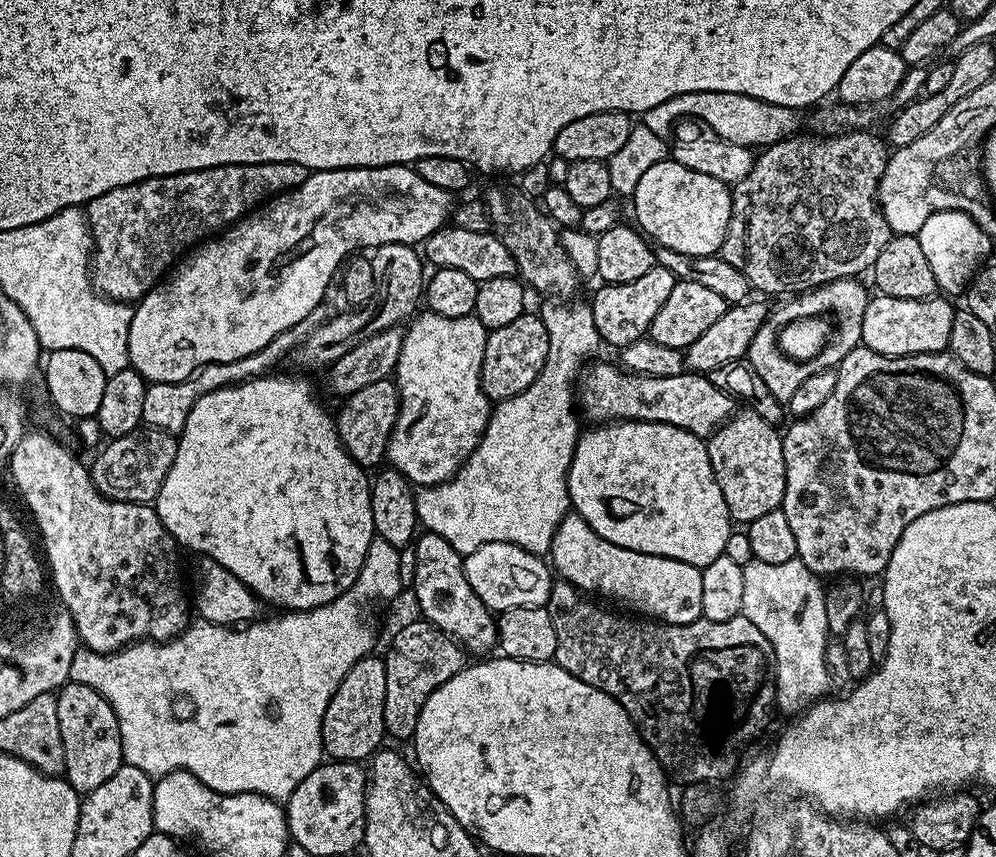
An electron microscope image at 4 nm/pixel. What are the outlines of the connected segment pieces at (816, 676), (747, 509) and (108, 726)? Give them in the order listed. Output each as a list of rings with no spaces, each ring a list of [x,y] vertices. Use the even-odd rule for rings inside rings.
[[[799,558],[790,562],[758,562],[744,565],[742,614],[766,638],[772,647],[776,666],[775,707],[799,714],[829,691],[826,674],[826,648],[830,639],[826,618],[826,588]]]
[[[733,411],[731,418],[706,440],[718,490],[722,490],[722,498],[726,498],[729,516],[740,526],[746,526],[754,522],[754,518],[762,518],[762,514],[770,514],[770,510],[781,507],[786,494],[783,435],[777,425],[766,422],[766,418],[757,412],[744,411]]]
[[[65,684],[59,689],[56,701],[64,751],[63,779],[81,794],[98,790],[98,786],[107,782],[114,775],[114,770],[118,770],[124,763],[118,718],[106,698],[102,698],[98,692],[85,684]]]

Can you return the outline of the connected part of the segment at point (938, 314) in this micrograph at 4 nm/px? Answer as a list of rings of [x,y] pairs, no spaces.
[[[879,294],[873,295],[866,306],[866,314],[862,314],[863,347],[874,350],[883,356],[917,356],[923,352],[942,352],[950,342],[950,322],[954,322],[953,305],[944,298],[930,300],[907,300],[906,298],[890,298]]]

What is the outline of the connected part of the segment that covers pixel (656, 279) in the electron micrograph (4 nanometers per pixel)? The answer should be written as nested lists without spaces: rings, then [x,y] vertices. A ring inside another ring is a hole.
[[[657,266],[635,282],[601,283],[600,289],[590,297],[594,326],[598,326],[601,341],[605,345],[613,344],[613,349],[619,350],[630,342],[645,339],[650,322],[654,322],[654,314],[658,314],[658,310],[662,310],[662,302],[670,298],[670,290],[674,290],[676,281],[676,276],[670,274],[670,270]]]

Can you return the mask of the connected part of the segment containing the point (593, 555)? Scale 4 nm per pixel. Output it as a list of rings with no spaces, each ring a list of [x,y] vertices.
[[[575,514],[562,518],[552,539],[550,564],[559,579],[580,589],[581,593],[592,594],[592,591],[597,588],[602,595],[609,596],[610,599],[617,600],[628,608],[633,608],[628,610],[644,618],[651,618],[665,624],[689,624],[704,615],[701,569],[695,568],[693,564],[678,562],[665,556],[642,554],[638,550],[626,550],[626,546],[614,546],[614,542],[606,542],[602,534],[595,532],[581,516]]]

